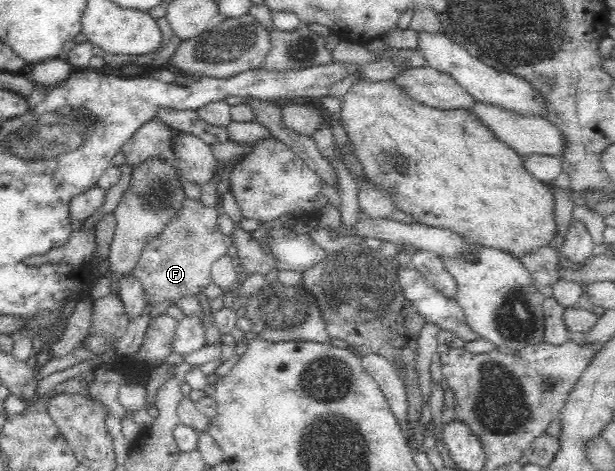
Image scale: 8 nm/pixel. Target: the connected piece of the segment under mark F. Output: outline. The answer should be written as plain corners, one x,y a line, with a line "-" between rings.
184,196
182,206
168,220
162,233
144,246
136,266
129,274
142,283
148,305
168,301
169,306
177,306
180,299
202,293
212,282
211,264
226,255
228,248
233,246
231,236
218,231
220,212
221,208
205,206
200,200

